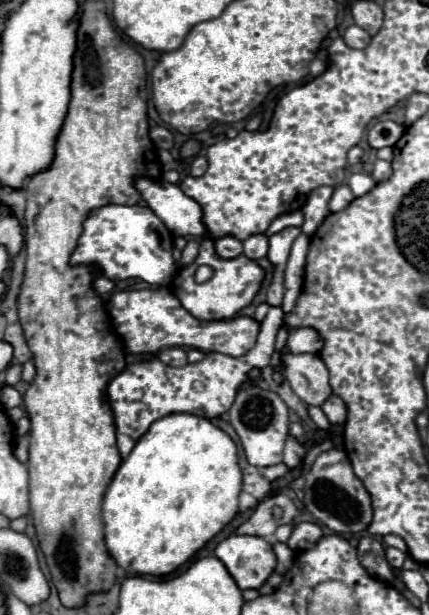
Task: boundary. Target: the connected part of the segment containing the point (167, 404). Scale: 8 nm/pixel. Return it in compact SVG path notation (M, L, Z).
M271 307L265 321L261 323L261 331L259 331L261 335L257 339L257 345L243 357L235 359L221 353L207 353L199 363L187 363L185 367L169 367L161 363L157 357L153 357L149 361L131 363L129 369L119 373L109 383L107 395L115 415L117 447L121 457L127 459L131 449L145 435L151 423L165 415L191 413L191 415L201 415L205 419L217 419L223 413L227 413L239 389L249 381L251 369L257 367L261 371L269 365L281 319L283 319L283 309Z

